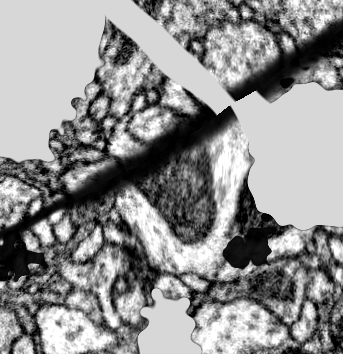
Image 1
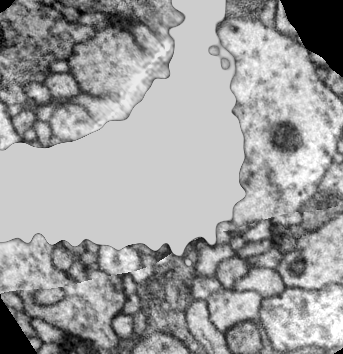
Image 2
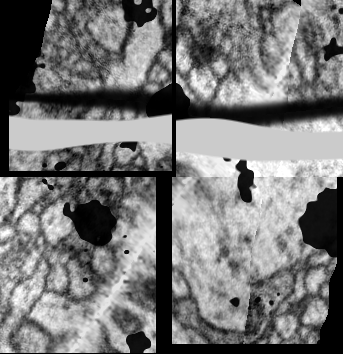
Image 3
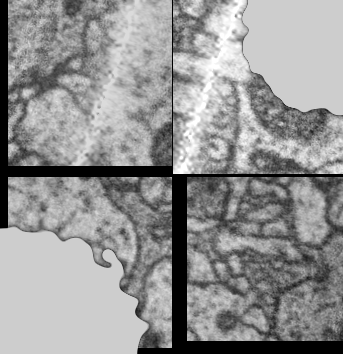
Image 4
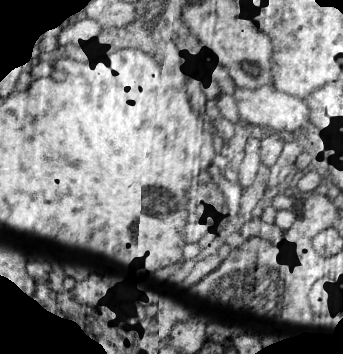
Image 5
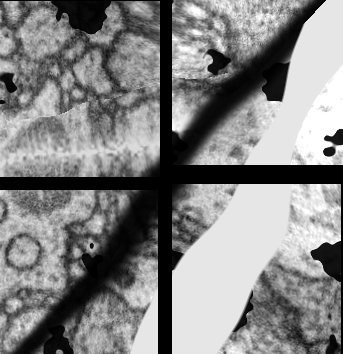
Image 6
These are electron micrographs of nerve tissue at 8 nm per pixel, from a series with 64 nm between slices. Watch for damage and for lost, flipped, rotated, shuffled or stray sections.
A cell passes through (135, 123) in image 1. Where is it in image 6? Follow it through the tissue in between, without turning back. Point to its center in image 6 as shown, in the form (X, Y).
(92, 74)

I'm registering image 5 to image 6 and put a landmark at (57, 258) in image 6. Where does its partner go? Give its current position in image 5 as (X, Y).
(303, 220)

